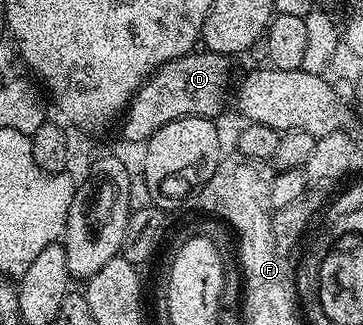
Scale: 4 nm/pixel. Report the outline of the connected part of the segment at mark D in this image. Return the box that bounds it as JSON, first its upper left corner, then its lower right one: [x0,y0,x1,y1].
[121,52,231,143]

